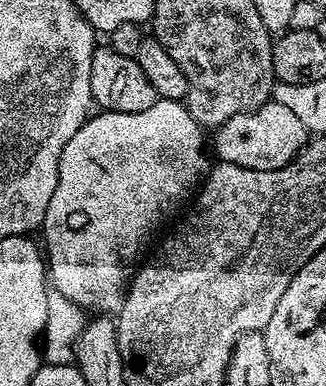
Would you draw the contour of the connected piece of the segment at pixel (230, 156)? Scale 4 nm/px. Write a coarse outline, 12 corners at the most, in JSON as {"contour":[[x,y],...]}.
{"contour":[[274,101],[214,128],[222,162],[250,171],[292,163],[309,142]]}

